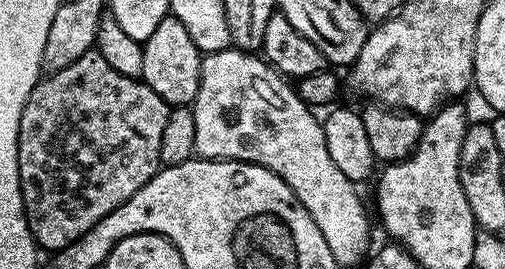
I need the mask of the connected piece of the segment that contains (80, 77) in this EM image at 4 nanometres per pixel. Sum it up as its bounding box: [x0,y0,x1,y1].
[17,49,168,253]

